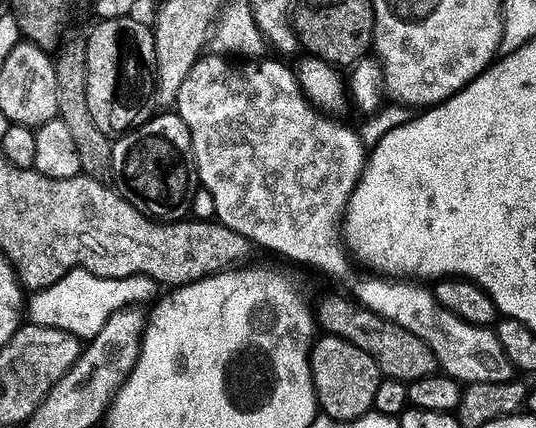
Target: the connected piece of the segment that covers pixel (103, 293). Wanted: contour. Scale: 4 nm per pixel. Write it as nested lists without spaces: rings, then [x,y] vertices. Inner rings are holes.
[[[85,269],[67,273],[55,286],[36,293],[28,307],[30,321],[42,327],[53,327],[66,331],[80,340],[92,340],[115,313],[130,307],[145,304],[149,298],[156,297],[156,281],[147,276],[132,276],[127,279],[99,279]]]

